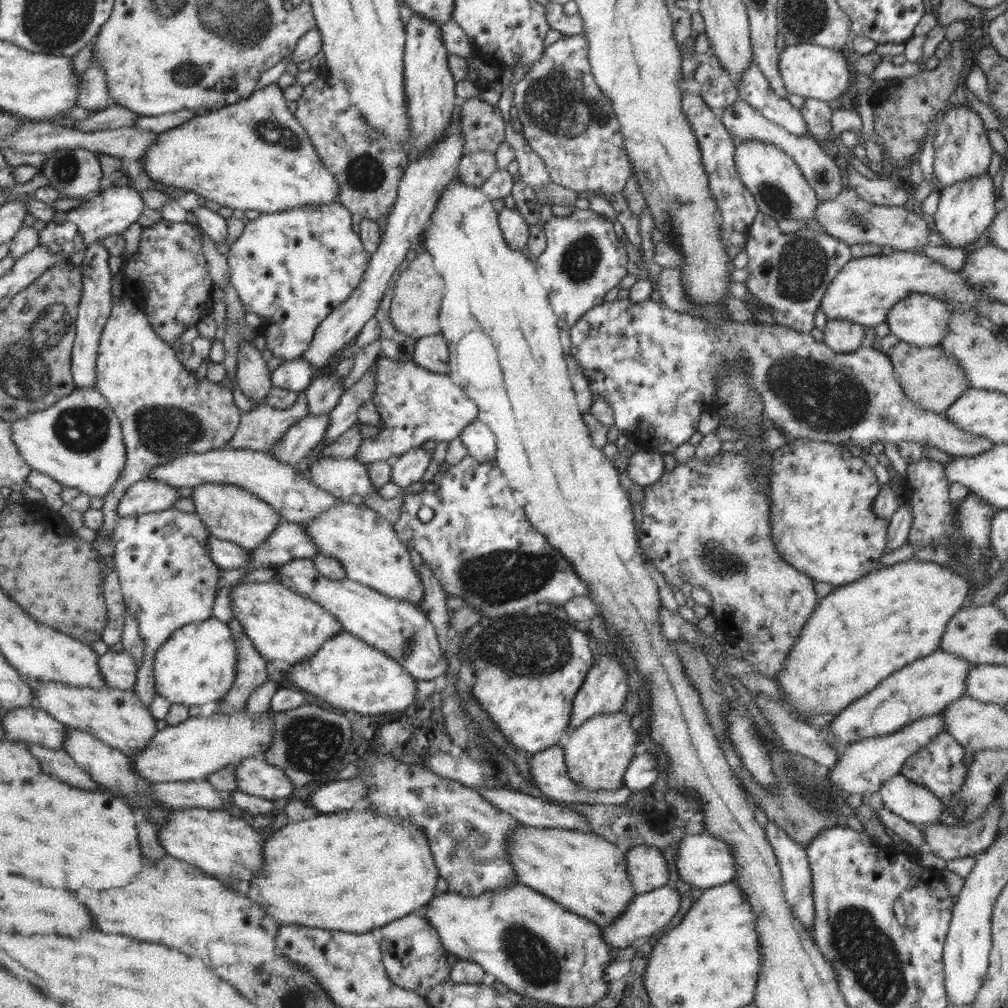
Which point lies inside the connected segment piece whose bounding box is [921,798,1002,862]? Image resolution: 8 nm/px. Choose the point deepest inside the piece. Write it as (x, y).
(948, 842)

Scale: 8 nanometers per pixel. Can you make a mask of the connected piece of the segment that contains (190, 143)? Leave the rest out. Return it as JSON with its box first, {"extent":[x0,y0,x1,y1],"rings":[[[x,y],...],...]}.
{"extent":[141,82,340,213],"rings":[[[274,82],[264,88],[257,88],[244,101],[220,107],[216,111],[208,110],[202,116],[194,116],[192,120],[168,132],[158,133],[156,144],[148,148],[144,158],[141,158],[144,171],[155,183],[162,182],[166,187],[194,192],[233,210],[273,213],[299,206],[327,205],[338,201],[340,187],[336,179],[324,169],[308,134],[290,112],[283,92]]]}

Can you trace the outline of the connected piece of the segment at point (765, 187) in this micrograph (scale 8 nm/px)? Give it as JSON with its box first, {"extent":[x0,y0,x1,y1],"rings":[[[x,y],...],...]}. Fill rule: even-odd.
{"extent":[734,139,821,221],"rings":[[[736,139],[734,162],[742,185],[754,197],[758,212],[767,214],[776,221],[783,218],[815,219],[815,208],[821,199],[806,183],[800,168],[788,154],[764,142]]]}

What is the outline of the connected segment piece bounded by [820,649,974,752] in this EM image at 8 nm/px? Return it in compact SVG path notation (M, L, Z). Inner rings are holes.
M941 649L925 658L914 660L909 666L904 666L884 678L876 689L842 709L836 720L830 724L830 728L820 731L823 741L839 752L845 745L860 742L870 736L896 733L913 721L941 712L949 702L965 694L971 668L974 665L964 661L964 657L956 657Z

